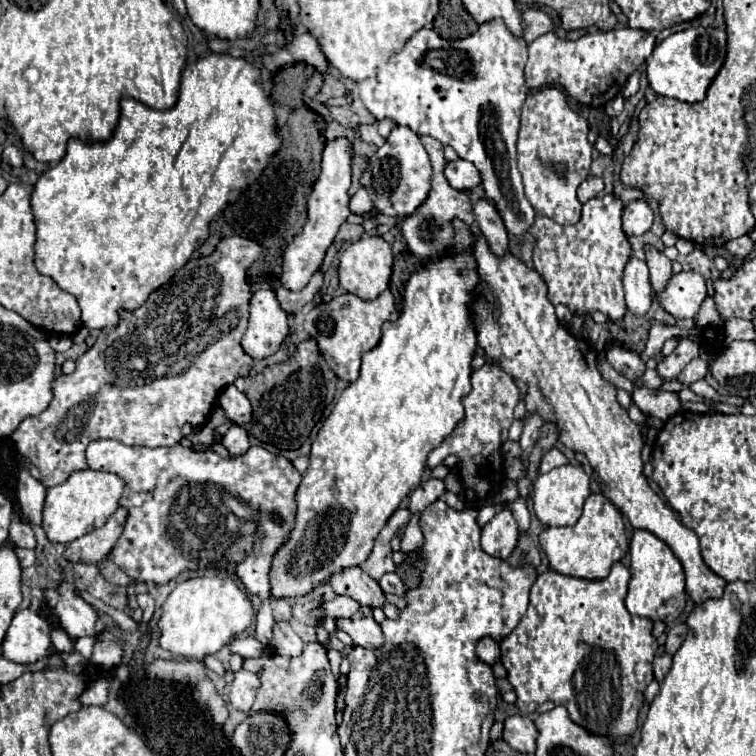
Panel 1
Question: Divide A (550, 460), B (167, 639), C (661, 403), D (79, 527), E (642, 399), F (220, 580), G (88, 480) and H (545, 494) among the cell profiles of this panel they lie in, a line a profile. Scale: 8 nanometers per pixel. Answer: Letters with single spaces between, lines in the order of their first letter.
A
B F
C E
D G
H

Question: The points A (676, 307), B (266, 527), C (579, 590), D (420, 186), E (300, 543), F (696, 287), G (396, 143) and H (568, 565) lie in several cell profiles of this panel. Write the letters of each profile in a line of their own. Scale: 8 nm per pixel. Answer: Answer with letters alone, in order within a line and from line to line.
A F
B
C
D G
E
H

